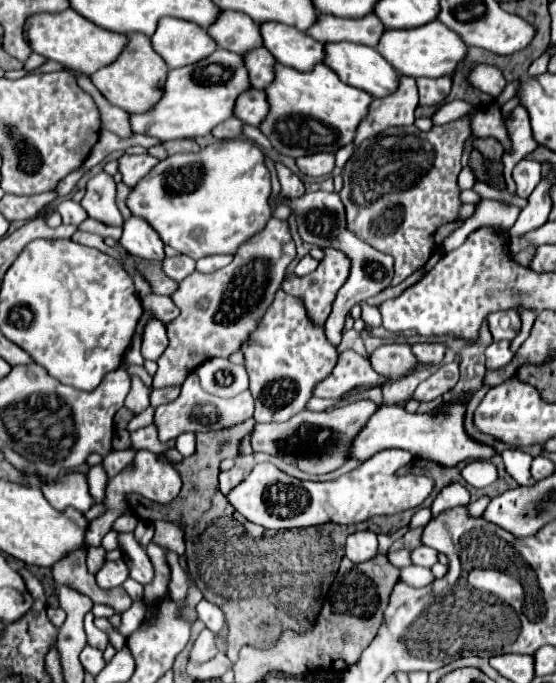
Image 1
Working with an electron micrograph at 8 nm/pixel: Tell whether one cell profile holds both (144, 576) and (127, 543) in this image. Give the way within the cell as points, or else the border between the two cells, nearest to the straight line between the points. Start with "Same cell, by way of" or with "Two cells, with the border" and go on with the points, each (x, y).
Same cell, by way of (146, 574)

